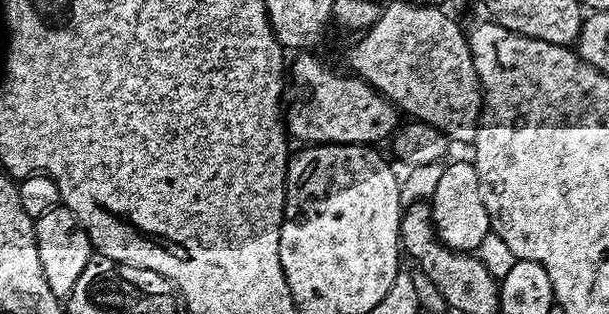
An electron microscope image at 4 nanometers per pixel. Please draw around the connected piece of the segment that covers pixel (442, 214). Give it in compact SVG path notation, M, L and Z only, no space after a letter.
M447 162L442 172L433 180L434 192L428 196L430 219L438 240L453 251L477 252L478 246L491 234L488 209L484 209L484 197L480 197L480 177L473 162Z

